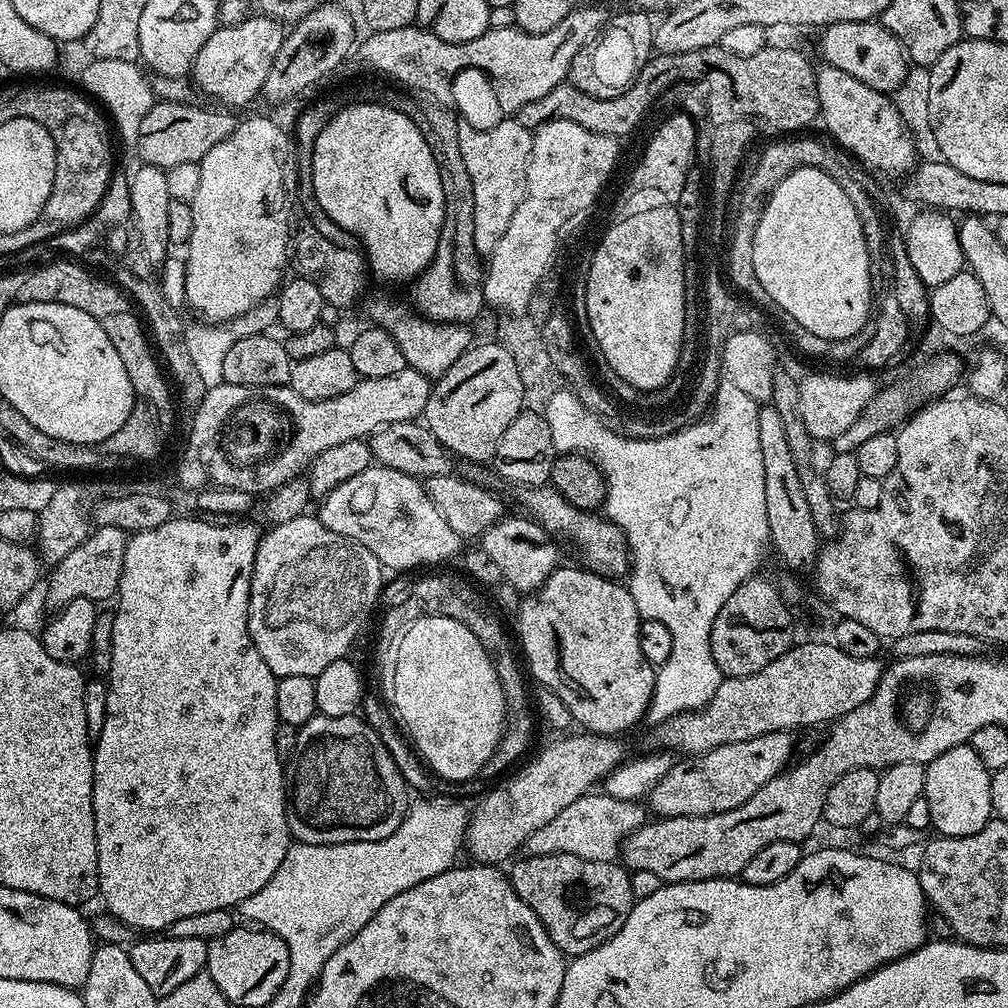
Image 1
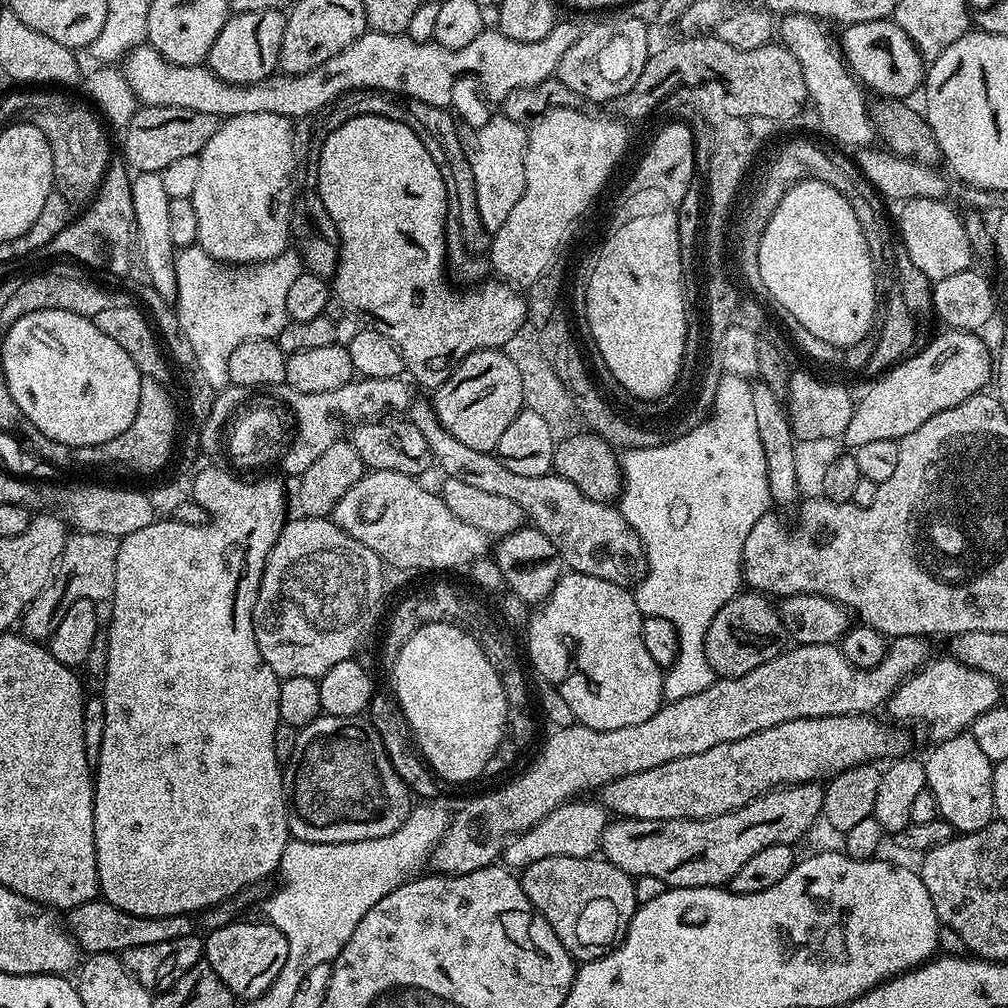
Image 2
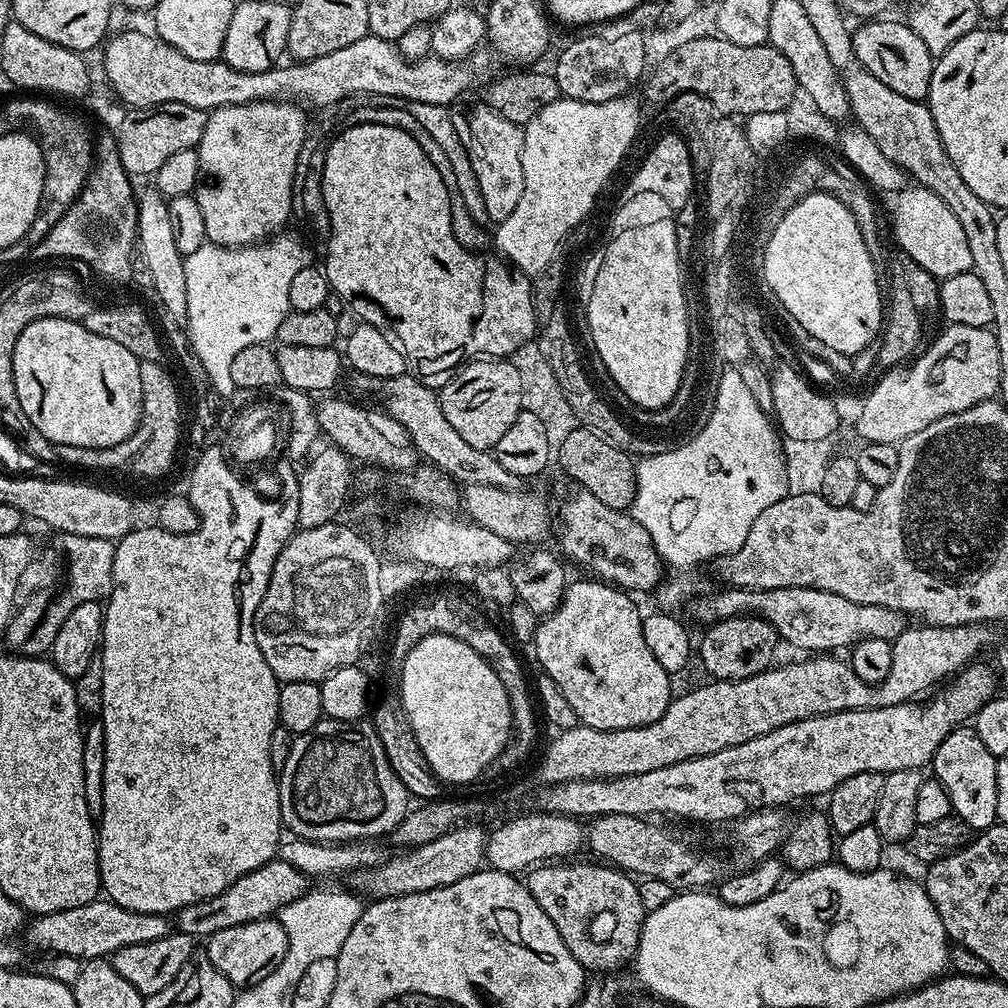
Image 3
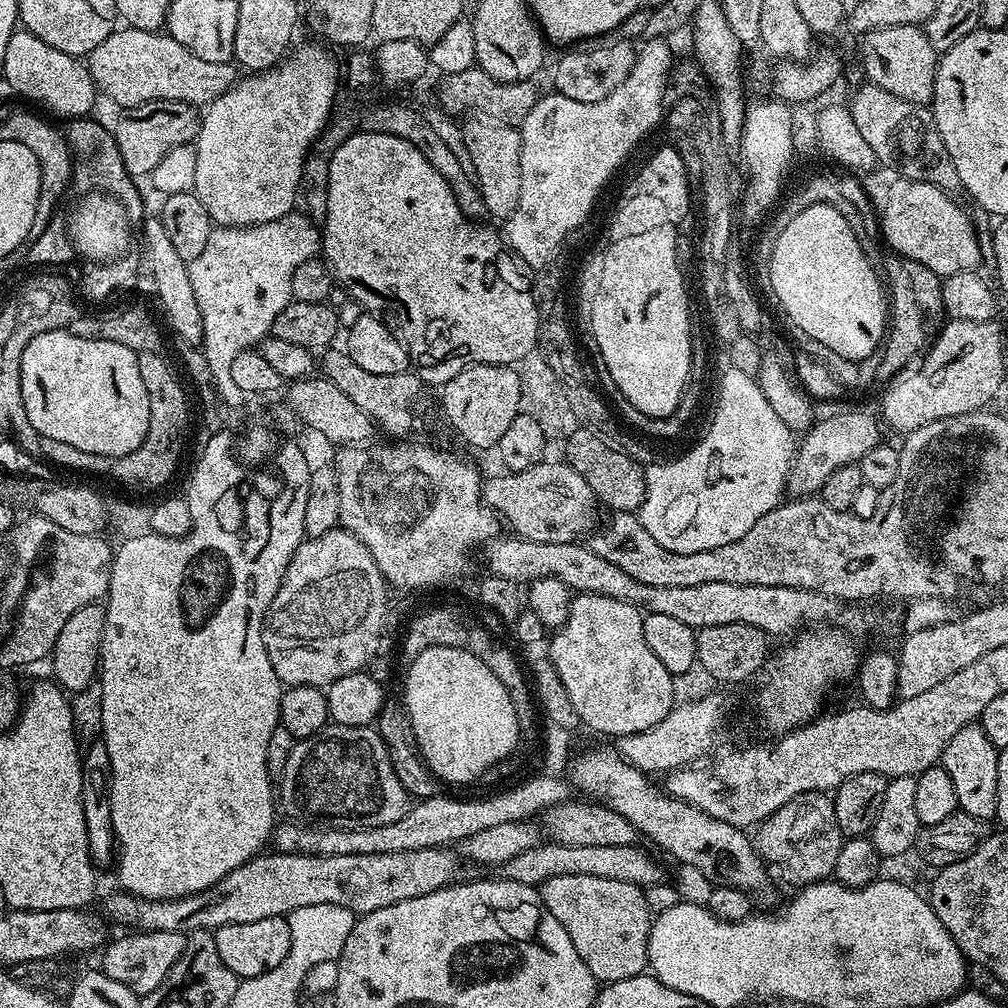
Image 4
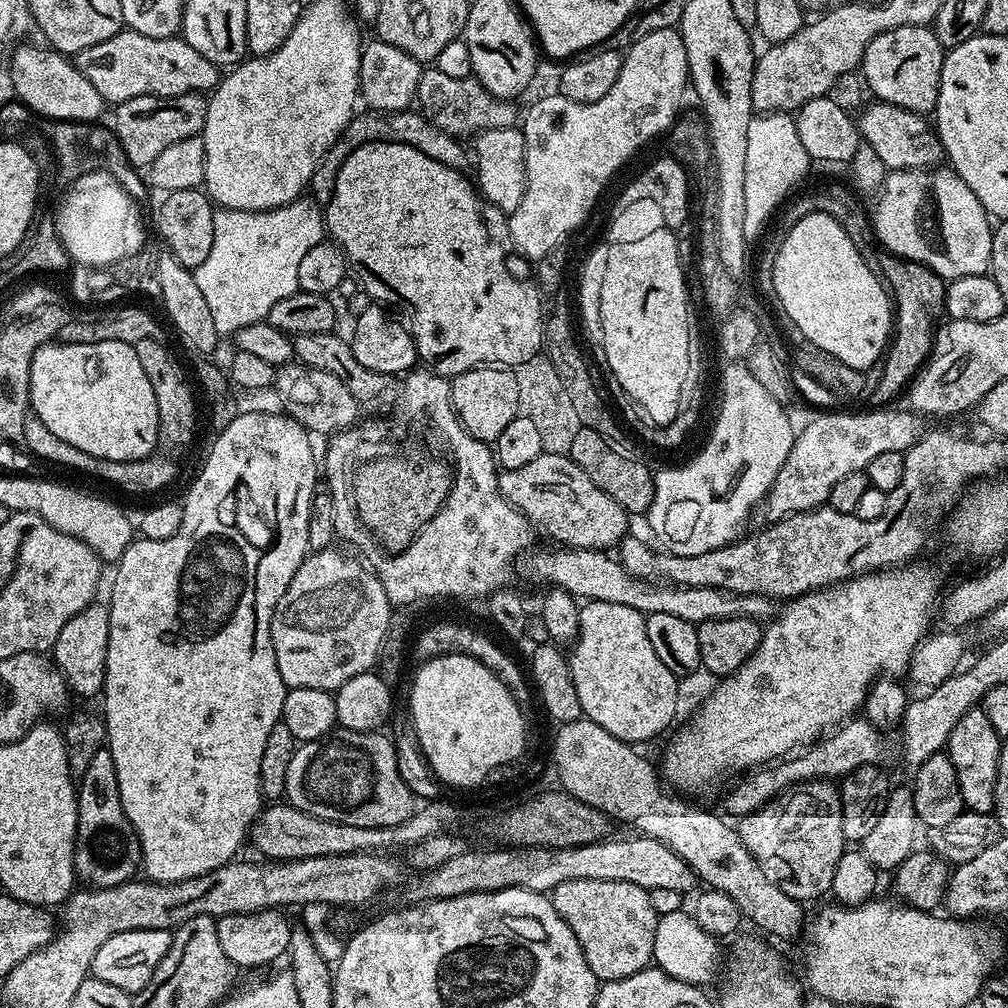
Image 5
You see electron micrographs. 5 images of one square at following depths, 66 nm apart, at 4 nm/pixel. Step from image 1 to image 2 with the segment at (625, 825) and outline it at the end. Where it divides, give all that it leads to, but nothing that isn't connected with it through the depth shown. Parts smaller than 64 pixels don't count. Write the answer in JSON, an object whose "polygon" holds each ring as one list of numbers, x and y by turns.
{"polygon":[[575,798,558,806,528,831,512,837,502,850,503,863,512,870,523,870,534,862,550,857,586,857,598,849,601,834,610,823,610,813,603,803,591,804,588,798]]}

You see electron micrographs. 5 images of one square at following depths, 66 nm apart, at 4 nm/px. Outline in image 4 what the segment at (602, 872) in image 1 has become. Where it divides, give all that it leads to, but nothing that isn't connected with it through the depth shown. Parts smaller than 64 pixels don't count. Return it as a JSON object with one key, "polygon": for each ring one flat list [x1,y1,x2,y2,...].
{"polygon":[[558,874,539,885,538,891,546,910,570,934,578,958,586,962,596,981,613,984,639,976,649,967,648,939,654,914,646,906,641,885,614,878,594,878,594,874]]}

